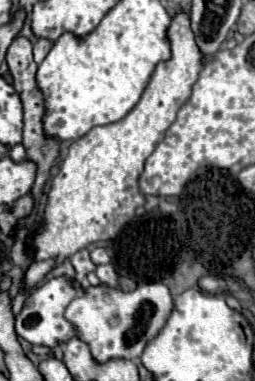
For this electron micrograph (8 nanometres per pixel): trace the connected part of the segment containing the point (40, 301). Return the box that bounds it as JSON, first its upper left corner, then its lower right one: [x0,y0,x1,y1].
[16,276,82,348]

